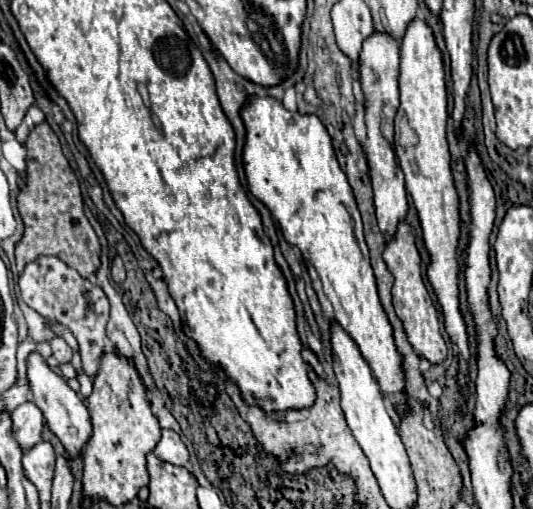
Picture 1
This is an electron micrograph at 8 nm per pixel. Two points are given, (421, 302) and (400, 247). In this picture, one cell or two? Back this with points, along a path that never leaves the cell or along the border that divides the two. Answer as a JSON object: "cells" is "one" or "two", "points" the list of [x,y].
{"cells":"one","points":[[416,275]]}

